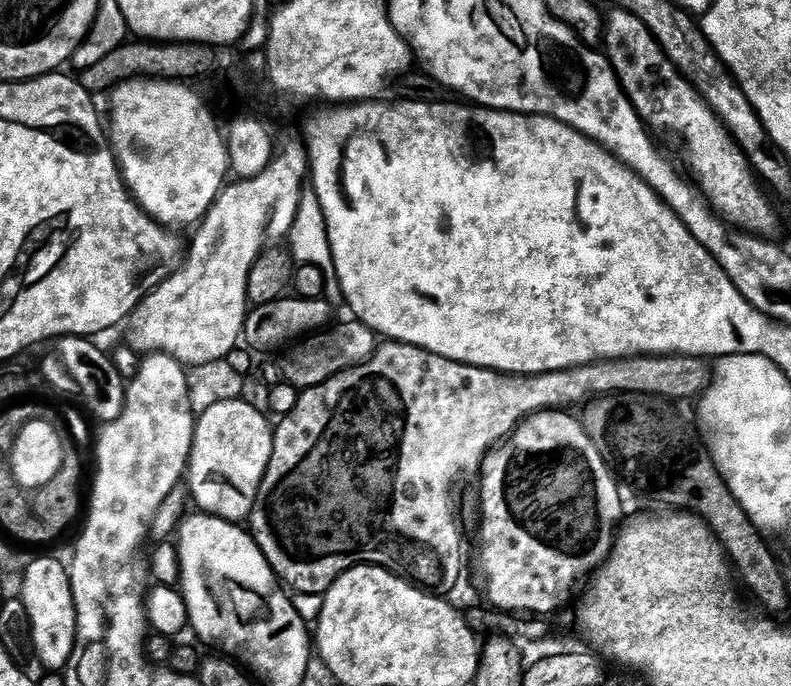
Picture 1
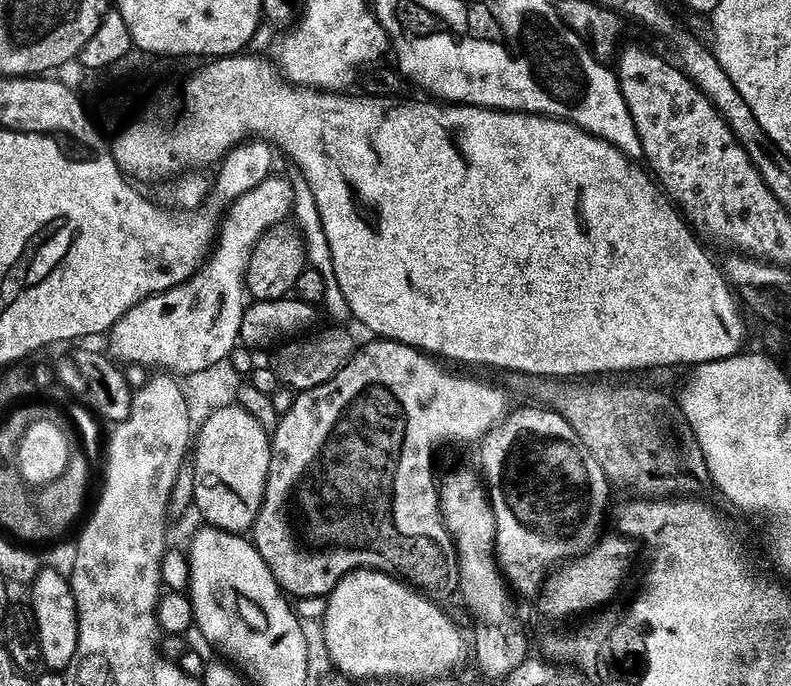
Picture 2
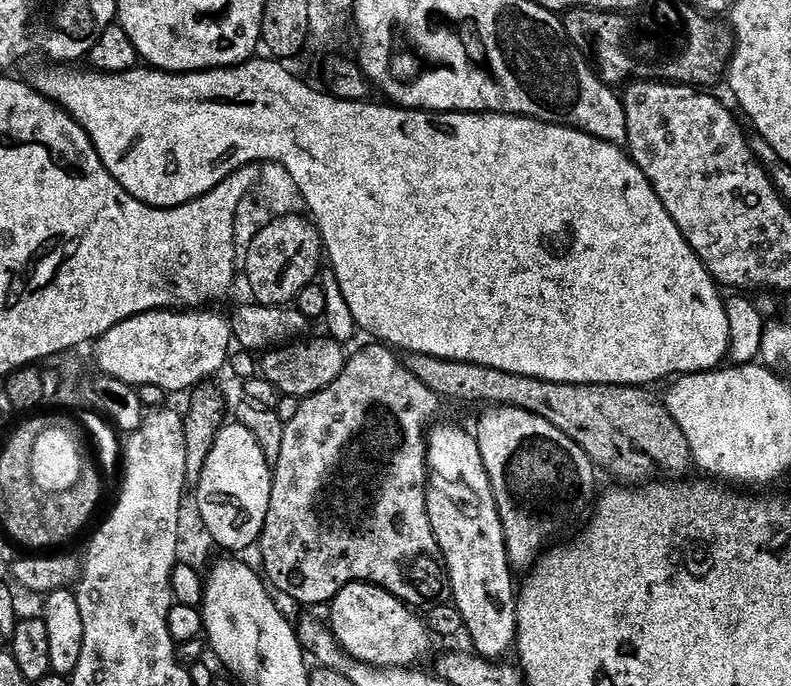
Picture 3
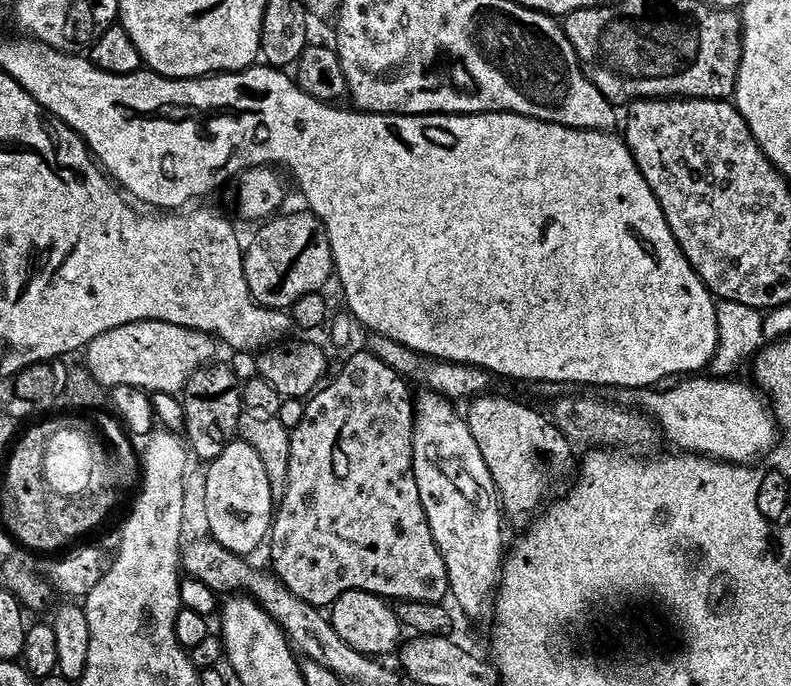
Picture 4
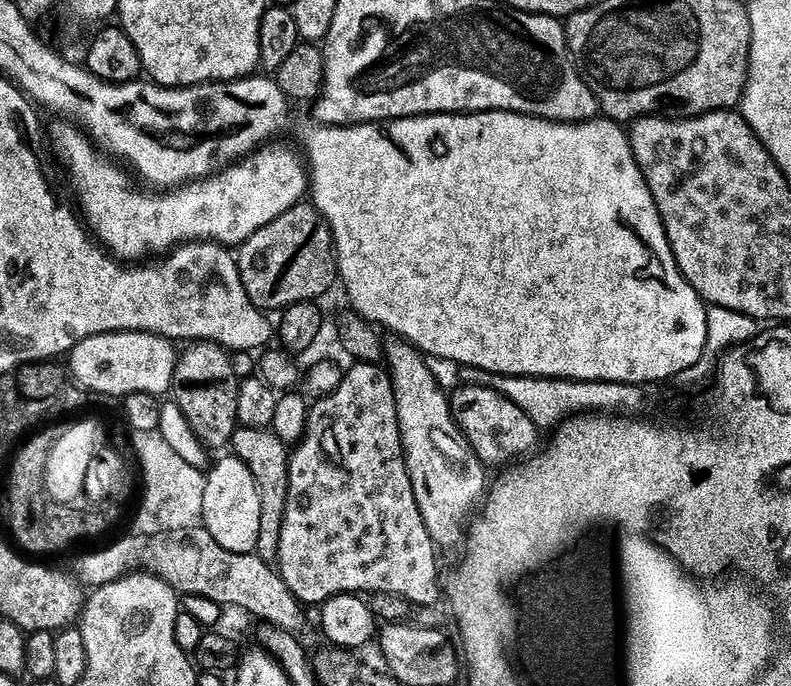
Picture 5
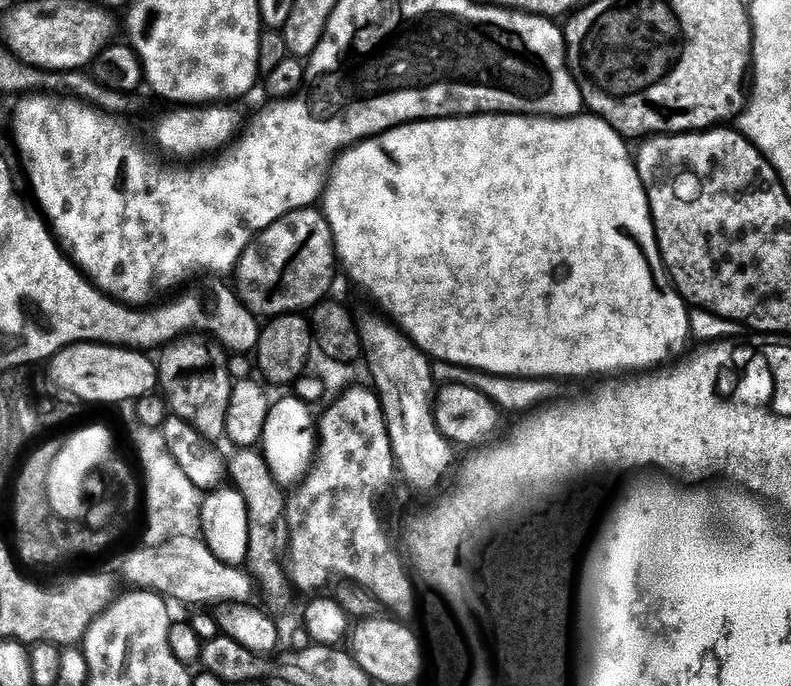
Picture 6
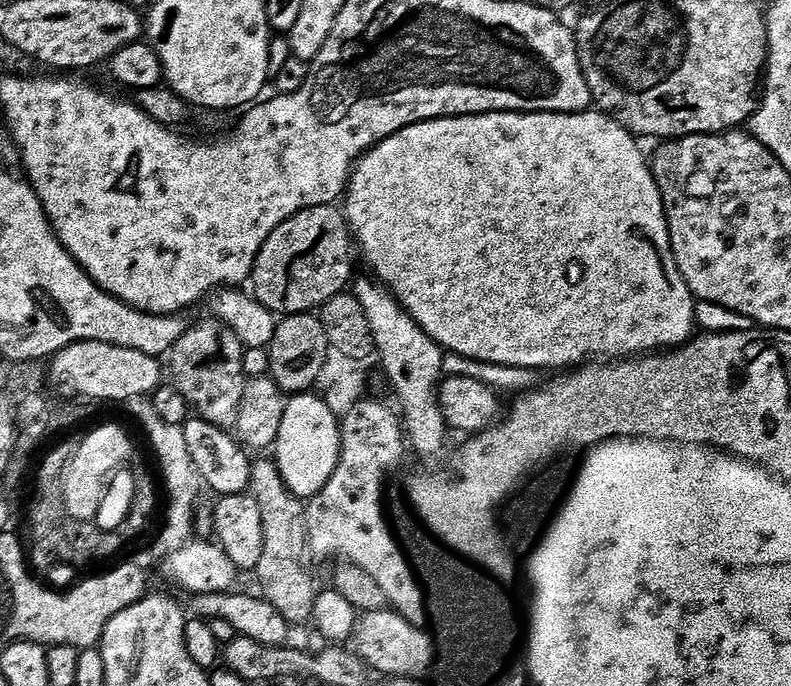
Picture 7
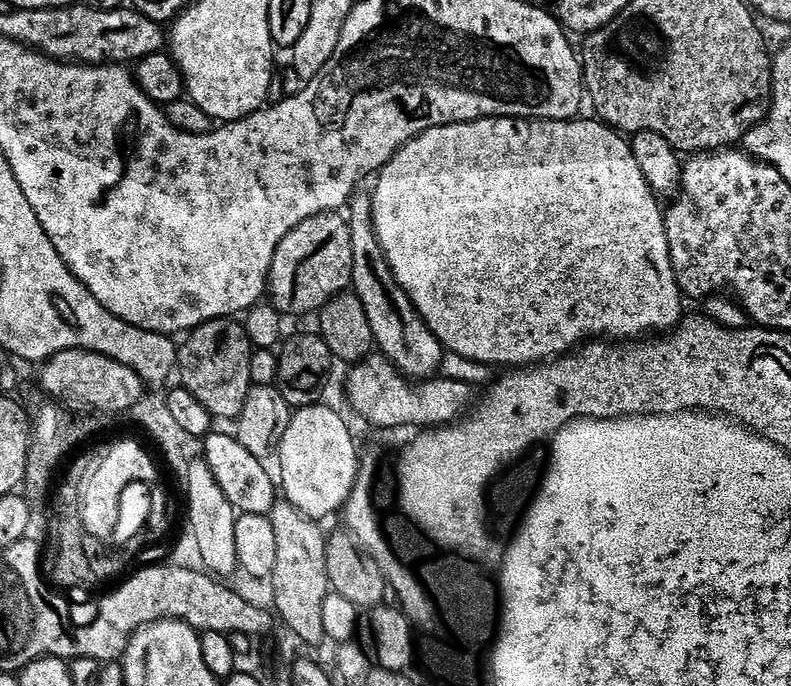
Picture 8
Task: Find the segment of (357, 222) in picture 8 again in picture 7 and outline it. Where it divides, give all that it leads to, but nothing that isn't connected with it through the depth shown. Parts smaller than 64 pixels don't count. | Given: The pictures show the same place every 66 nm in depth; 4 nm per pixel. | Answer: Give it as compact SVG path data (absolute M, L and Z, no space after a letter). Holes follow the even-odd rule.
M371 282L364 290L357 291L357 298L367 318L370 337L373 340L377 359L390 380L400 406L400 418L406 438L411 446L424 458L434 458L441 452L446 440L448 425L443 418L436 393L442 380L444 366L443 349L416 324L399 301L381 285Z

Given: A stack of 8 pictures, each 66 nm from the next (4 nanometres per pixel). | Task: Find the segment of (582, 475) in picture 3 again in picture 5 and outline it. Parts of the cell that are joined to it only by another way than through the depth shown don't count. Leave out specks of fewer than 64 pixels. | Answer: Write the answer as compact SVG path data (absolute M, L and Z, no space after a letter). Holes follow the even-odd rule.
M470 384L457 388L457 392L450 396L452 414L457 424L464 420L460 429L485 465L508 464L511 460L526 455L535 446L538 435L536 424L515 402L502 393L481 385Z

